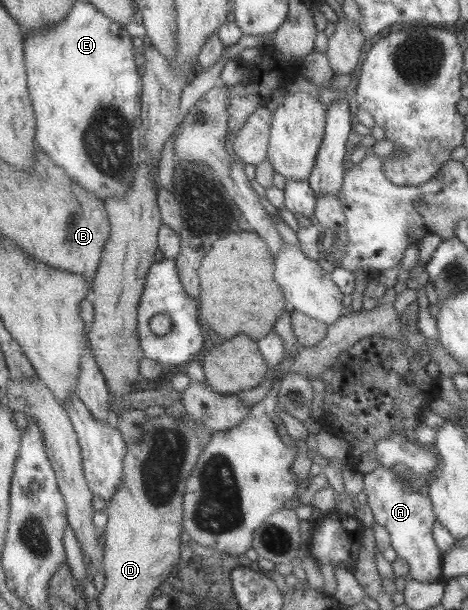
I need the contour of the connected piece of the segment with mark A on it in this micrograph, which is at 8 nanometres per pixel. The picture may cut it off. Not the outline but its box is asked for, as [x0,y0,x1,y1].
[360,467,443,582]

